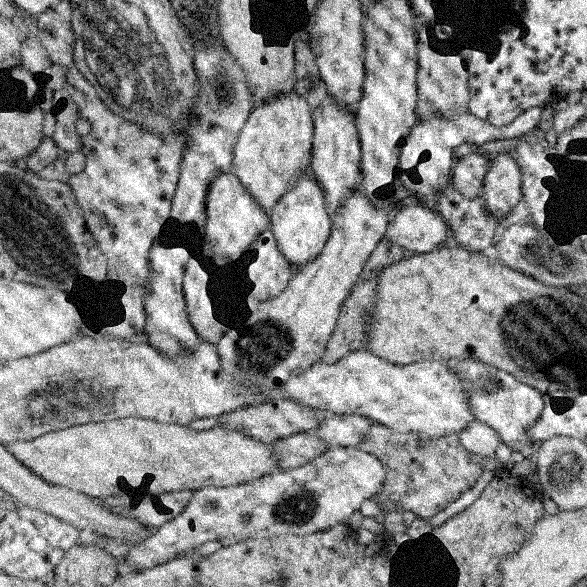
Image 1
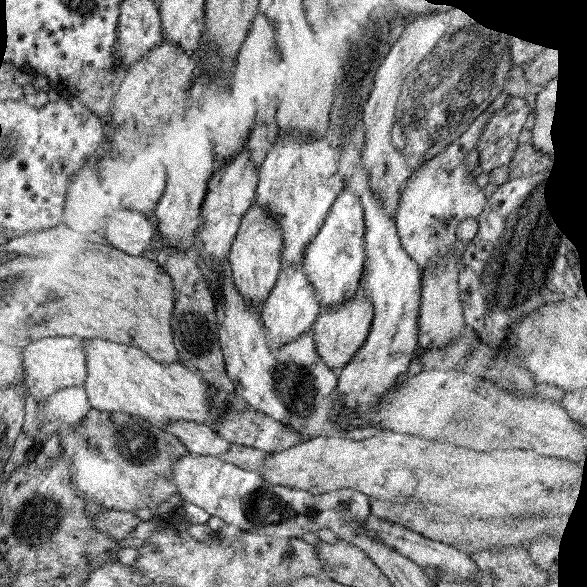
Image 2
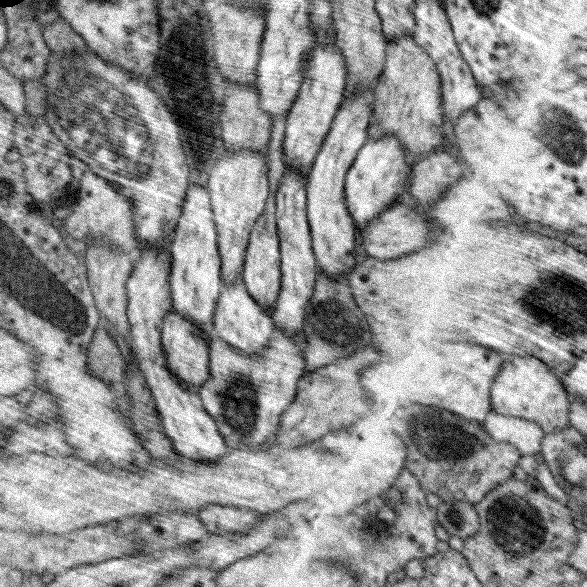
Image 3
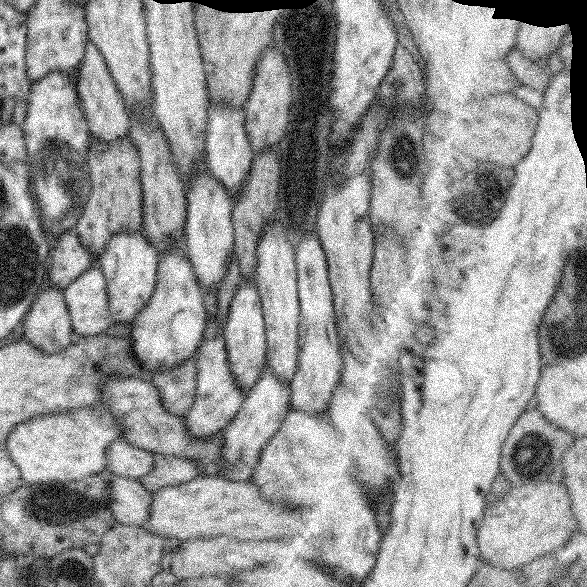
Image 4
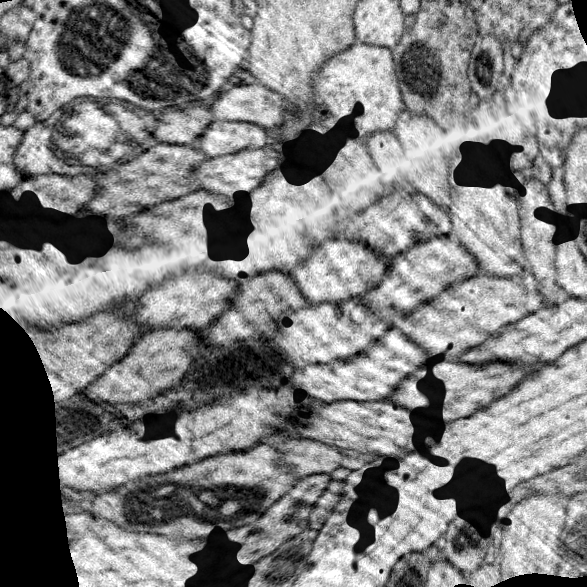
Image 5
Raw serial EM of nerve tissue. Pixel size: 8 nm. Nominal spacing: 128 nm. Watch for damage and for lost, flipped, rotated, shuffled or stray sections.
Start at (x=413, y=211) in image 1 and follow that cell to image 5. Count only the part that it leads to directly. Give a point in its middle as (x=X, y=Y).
(x=227, y=135)

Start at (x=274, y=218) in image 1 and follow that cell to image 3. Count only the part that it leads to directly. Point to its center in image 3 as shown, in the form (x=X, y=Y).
(x=264, y=273)

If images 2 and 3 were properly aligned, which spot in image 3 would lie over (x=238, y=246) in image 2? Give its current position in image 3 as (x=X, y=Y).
(x=276, y=241)

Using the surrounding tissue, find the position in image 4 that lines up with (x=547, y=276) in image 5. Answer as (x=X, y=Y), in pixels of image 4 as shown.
(x=275, y=552)

